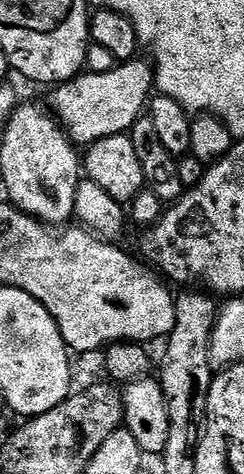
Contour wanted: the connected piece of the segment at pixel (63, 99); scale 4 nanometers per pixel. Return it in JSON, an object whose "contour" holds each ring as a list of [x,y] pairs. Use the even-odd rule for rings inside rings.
{"contour":[[[140,61],[121,62],[101,74],[84,72],[53,89],[51,113],[77,147],[87,148],[106,136],[127,134],[141,118],[154,90],[154,70],[147,61]]]}

